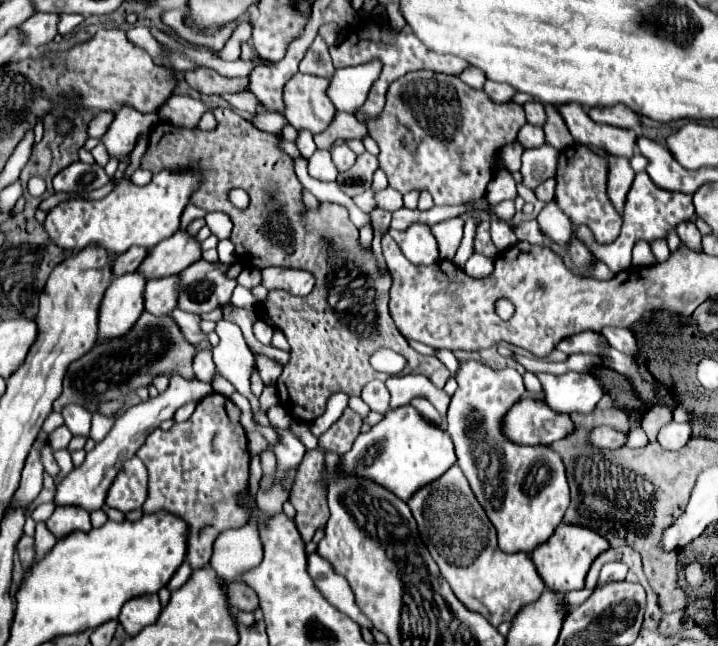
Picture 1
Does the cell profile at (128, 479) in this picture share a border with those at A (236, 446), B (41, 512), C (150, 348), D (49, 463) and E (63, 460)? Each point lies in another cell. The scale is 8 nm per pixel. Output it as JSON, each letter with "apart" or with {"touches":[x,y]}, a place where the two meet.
{"A":{"touches":[147,478]},"B":"apart","C":"apart","D":"apart","E":"apart"}

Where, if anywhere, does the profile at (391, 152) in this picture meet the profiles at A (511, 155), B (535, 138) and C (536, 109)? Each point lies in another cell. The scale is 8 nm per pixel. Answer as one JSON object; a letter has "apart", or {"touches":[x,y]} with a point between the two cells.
{"A":{"touches":[505,145]},"B":{"touches":[518,131]},"C":{"touches":[524,113]}}

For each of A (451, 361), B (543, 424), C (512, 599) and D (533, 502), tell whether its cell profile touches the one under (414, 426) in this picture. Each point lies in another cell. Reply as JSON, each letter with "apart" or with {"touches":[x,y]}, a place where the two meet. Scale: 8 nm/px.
{"A":"apart","B":"apart","C":{"touches":[432,480]},"D":{"touches":[452,442]}}

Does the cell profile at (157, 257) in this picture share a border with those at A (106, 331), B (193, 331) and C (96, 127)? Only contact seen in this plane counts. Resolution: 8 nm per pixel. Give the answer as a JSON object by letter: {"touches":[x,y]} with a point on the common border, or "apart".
{"A":{"touches":[142,272]},"B":"apart","C":"apart"}

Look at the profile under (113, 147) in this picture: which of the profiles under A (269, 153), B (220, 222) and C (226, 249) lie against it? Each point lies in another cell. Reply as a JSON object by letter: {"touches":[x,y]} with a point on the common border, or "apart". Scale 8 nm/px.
{"A":{"touches":[155,126]},"B":"apart","C":"apart"}

